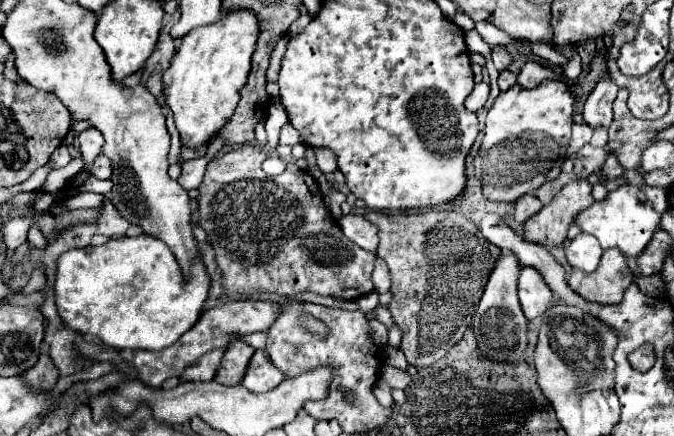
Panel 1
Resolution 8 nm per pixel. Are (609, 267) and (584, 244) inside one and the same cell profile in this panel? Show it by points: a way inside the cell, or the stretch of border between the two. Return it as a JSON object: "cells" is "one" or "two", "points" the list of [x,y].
{"cells":"two","points":[[572,268],[581,269],[581,271],[585,273],[593,273],[593,271],[595,271],[595,269],[597,269],[597,267],[599,266],[604,250]]}

